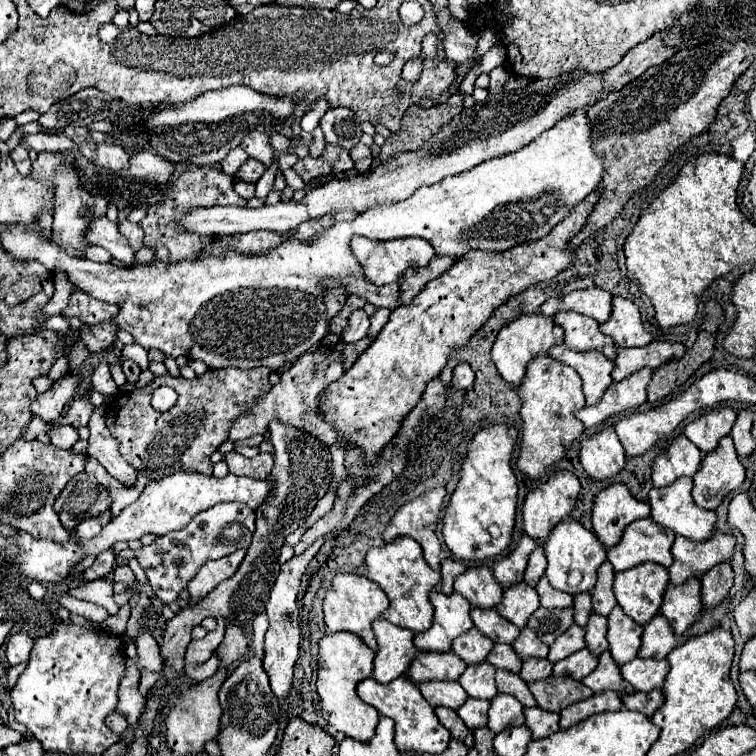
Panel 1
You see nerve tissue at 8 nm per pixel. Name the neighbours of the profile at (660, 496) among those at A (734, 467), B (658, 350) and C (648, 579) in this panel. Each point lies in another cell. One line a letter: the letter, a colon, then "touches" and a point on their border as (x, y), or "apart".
A: touches (694, 500)
B: apart
C: apart

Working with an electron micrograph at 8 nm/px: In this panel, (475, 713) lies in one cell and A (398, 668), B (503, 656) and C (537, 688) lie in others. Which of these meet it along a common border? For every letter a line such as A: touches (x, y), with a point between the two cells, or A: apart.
A: apart
B: apart
C: apart

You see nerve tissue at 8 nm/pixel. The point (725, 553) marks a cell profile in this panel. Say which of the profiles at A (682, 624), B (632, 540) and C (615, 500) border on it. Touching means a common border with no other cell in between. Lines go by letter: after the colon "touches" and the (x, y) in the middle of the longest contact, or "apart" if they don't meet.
A: touches (686, 581)
B: touches (671, 552)
C: apart

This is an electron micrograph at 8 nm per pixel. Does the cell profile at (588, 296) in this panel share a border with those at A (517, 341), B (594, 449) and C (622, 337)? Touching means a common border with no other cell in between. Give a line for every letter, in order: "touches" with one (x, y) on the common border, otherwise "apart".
A: touches (545, 315)
B: apart
C: touches (610, 312)

